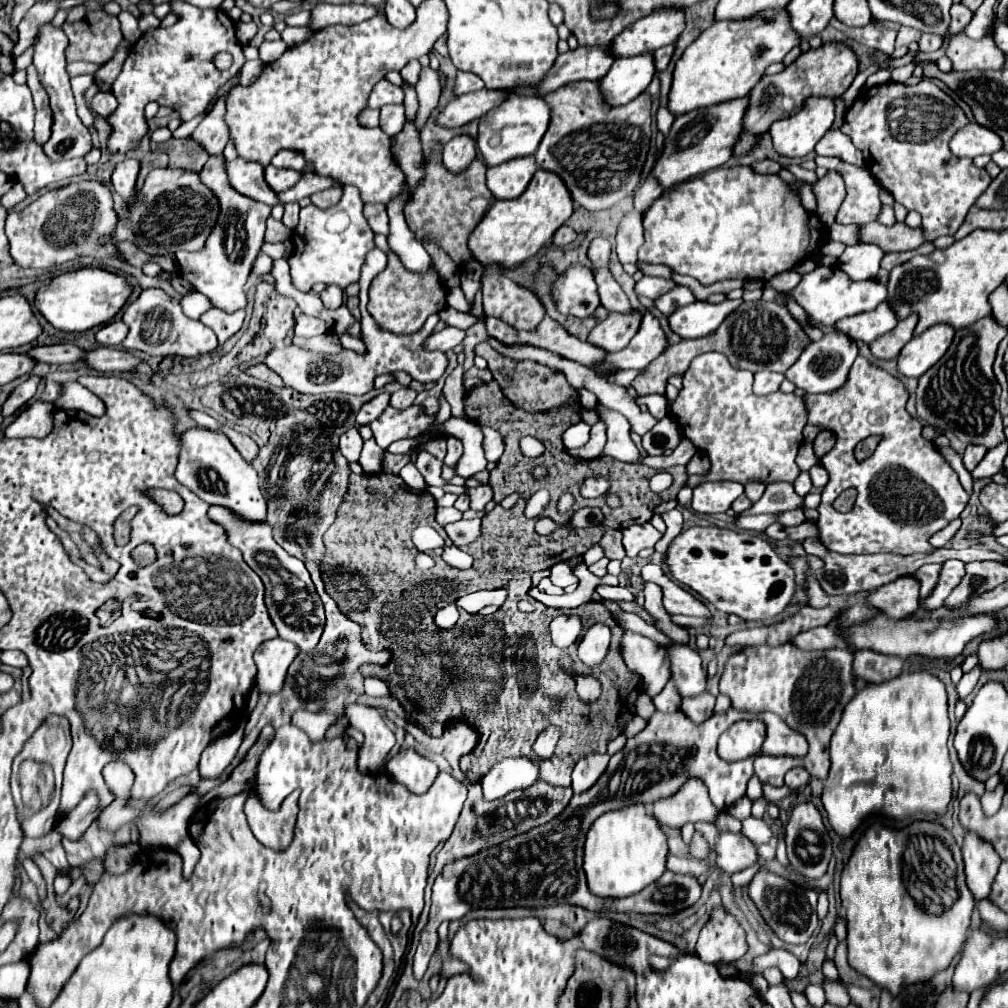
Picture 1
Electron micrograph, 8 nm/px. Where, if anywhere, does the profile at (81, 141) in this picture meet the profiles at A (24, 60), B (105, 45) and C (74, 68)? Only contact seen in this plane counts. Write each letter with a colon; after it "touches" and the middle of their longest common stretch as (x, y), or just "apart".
A: touches (34, 50)
B: touches (66, 37)
C: touches (67, 71)

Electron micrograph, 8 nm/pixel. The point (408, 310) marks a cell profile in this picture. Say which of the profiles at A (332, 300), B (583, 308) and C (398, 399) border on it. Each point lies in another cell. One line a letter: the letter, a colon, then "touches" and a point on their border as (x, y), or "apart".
A: apart
B: apart
C: apart

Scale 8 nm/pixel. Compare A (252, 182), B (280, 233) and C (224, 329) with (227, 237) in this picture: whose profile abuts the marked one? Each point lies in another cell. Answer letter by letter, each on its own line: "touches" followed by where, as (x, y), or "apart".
A: touches (240, 192)
B: touches (265, 228)
C: touches (228, 311)

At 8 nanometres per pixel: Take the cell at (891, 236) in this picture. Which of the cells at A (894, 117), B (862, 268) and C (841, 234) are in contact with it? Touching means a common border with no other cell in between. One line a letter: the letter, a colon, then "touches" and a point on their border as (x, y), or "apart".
A: touches (924, 233)
B: touches (876, 245)
C: touches (860, 233)

